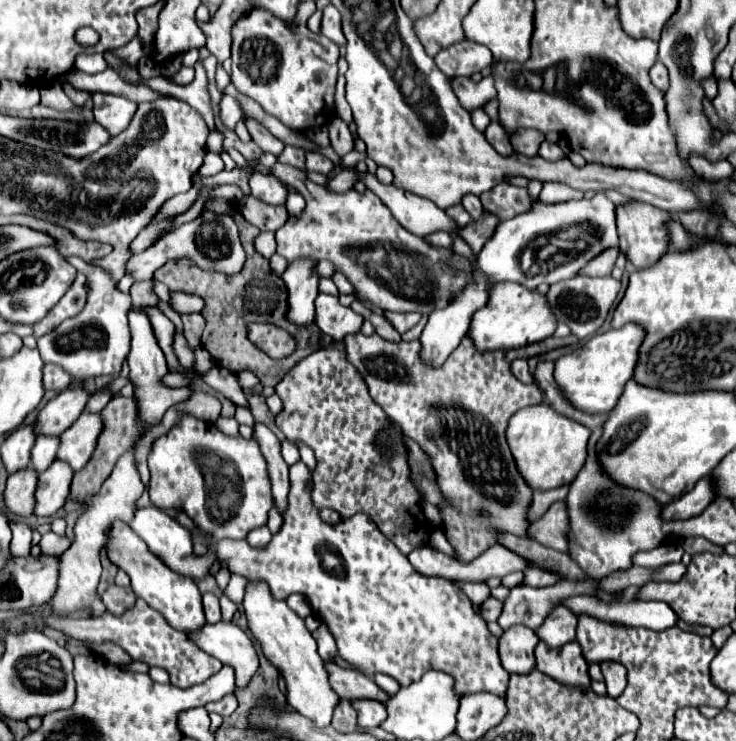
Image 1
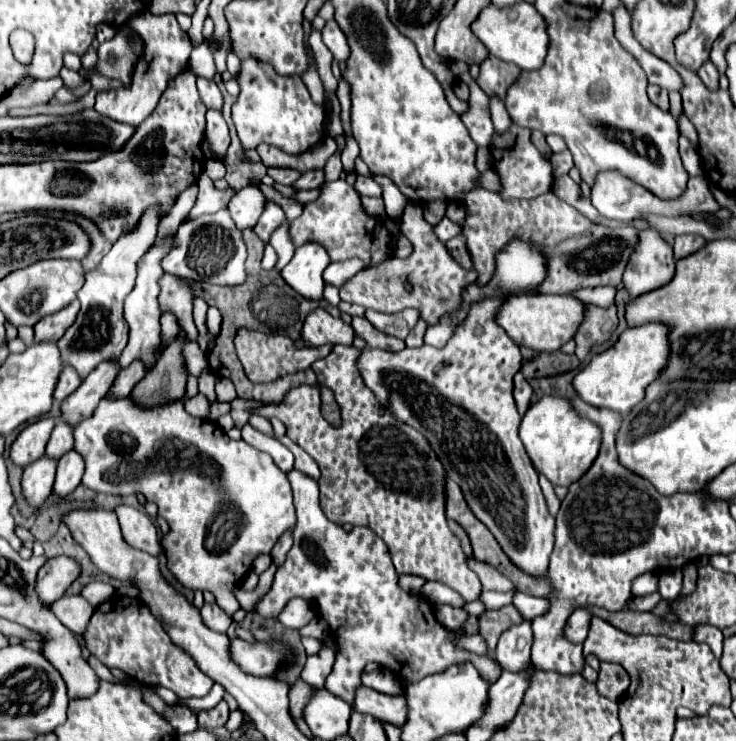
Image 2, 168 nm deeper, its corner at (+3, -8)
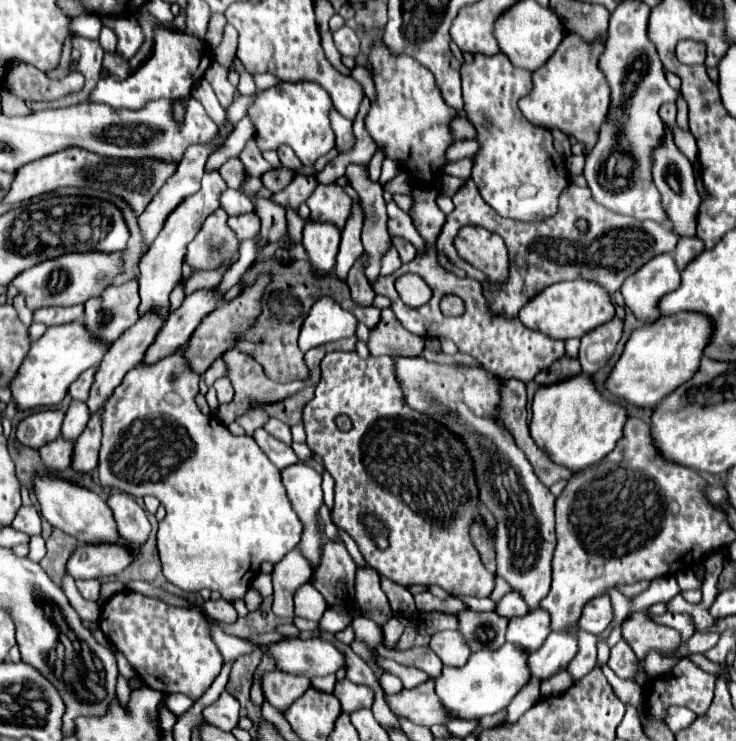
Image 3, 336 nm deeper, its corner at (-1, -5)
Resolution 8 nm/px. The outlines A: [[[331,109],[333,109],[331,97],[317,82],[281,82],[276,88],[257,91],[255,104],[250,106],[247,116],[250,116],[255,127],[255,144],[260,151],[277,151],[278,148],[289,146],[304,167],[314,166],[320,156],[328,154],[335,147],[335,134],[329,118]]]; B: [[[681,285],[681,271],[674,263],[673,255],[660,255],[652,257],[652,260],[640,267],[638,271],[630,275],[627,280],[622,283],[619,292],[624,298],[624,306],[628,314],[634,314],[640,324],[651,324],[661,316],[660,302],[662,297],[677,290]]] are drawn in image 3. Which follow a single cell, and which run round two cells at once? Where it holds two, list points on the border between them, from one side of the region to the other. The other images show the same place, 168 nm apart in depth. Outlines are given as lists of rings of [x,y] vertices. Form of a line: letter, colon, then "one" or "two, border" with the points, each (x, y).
A: one
B: one

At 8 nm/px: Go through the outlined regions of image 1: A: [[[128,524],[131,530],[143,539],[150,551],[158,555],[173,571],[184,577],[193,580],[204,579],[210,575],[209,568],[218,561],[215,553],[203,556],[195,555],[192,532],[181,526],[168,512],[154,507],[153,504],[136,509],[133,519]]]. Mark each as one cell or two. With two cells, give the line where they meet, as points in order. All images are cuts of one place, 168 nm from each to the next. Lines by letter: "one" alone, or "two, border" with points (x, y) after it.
A: one

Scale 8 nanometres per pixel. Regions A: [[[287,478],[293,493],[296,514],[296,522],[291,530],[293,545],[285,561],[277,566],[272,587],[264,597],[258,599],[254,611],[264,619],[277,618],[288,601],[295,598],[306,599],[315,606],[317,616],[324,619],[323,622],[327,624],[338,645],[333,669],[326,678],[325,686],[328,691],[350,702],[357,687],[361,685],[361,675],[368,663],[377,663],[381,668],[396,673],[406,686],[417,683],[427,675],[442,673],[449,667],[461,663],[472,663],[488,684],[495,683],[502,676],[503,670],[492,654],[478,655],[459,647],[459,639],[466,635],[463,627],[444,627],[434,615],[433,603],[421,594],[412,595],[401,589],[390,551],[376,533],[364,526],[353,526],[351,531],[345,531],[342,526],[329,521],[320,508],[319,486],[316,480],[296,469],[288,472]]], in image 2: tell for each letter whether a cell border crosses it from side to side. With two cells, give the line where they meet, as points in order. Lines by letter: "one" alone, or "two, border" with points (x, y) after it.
A: one

